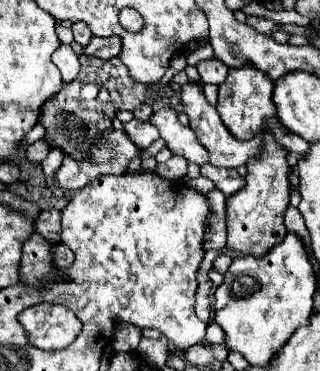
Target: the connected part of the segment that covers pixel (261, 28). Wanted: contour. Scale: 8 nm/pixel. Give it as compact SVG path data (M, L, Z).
M248 16L248 22L258 30L258 32L264 32L264 34L272 34L272 30L278 28L278 24L274 20L268 20L268 18L258 18L258 16Z

